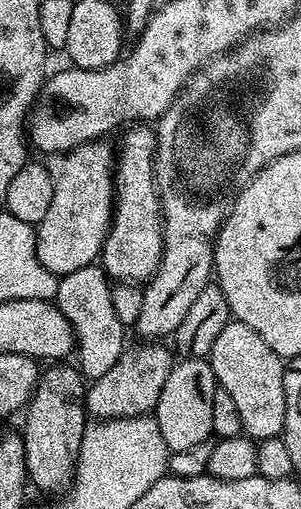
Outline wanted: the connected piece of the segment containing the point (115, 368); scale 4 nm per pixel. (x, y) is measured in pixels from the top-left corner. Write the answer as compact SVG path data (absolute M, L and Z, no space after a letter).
M139 343L124 348L123 354L105 371L87 385L87 412L92 418L108 421L118 417L142 417L150 414L161 399L161 387L169 379L173 356L163 343Z

